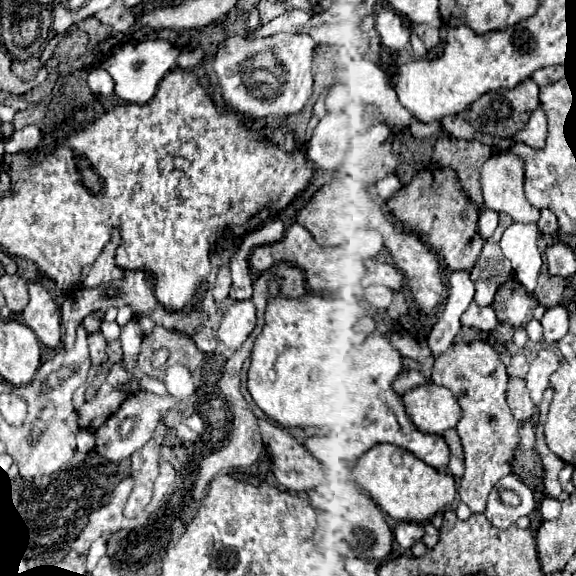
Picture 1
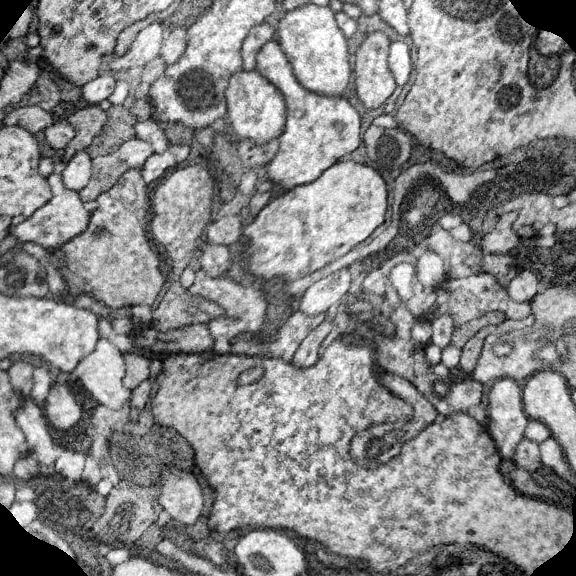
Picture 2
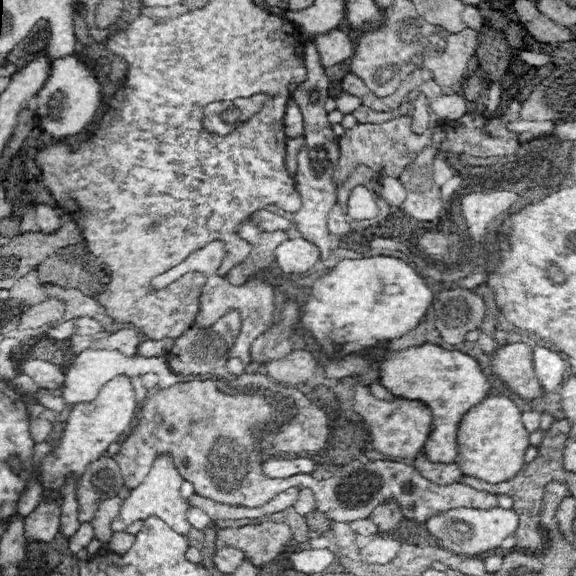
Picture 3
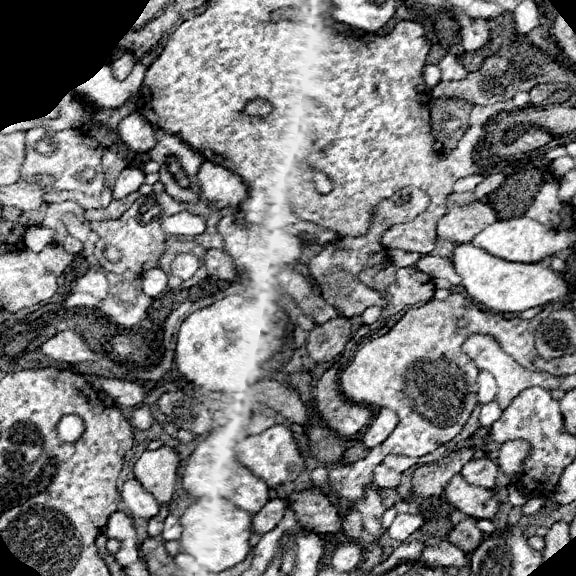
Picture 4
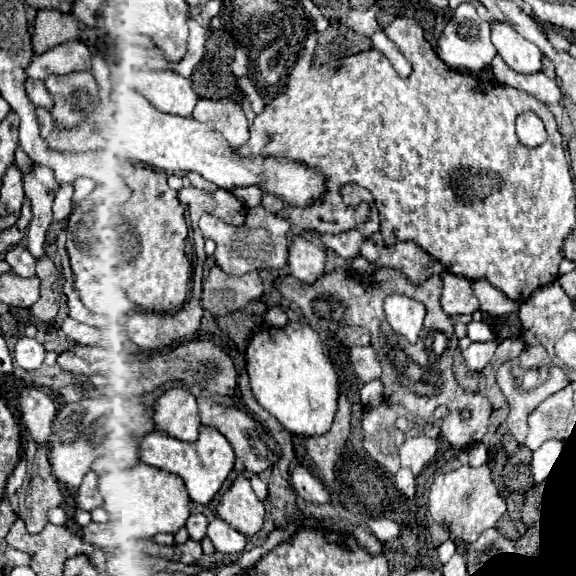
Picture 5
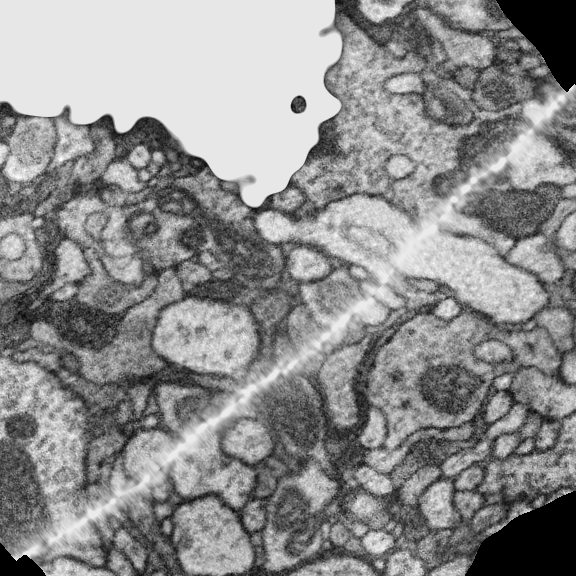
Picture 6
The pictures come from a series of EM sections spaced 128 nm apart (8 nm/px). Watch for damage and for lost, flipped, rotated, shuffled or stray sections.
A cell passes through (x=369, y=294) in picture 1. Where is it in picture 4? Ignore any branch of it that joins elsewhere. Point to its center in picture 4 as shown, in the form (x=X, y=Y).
(x=326, y=342)

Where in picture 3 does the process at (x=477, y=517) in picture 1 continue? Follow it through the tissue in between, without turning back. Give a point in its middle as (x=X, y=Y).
(x=528, y=487)

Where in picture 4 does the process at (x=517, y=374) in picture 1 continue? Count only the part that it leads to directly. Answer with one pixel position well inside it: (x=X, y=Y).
(x=352, y=527)

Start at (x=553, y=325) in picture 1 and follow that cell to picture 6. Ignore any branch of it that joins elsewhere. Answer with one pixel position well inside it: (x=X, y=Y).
(x=376, y=544)

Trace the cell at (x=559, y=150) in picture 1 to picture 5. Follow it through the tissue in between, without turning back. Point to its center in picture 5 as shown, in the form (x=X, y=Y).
(x=40, y=187)

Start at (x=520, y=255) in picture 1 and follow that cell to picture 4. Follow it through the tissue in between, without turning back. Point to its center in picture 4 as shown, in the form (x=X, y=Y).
(x=491, y=412)

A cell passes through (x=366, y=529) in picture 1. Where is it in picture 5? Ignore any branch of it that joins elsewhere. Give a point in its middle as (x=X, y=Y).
(x=239, y=508)

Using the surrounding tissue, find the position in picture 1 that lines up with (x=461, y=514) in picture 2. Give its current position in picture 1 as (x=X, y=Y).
(x=31, y=203)

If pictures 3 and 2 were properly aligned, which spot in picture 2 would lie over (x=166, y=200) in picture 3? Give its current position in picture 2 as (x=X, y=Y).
(x=259, y=442)

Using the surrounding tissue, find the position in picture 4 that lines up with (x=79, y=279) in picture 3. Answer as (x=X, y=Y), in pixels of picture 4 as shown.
(x=452, y=149)

